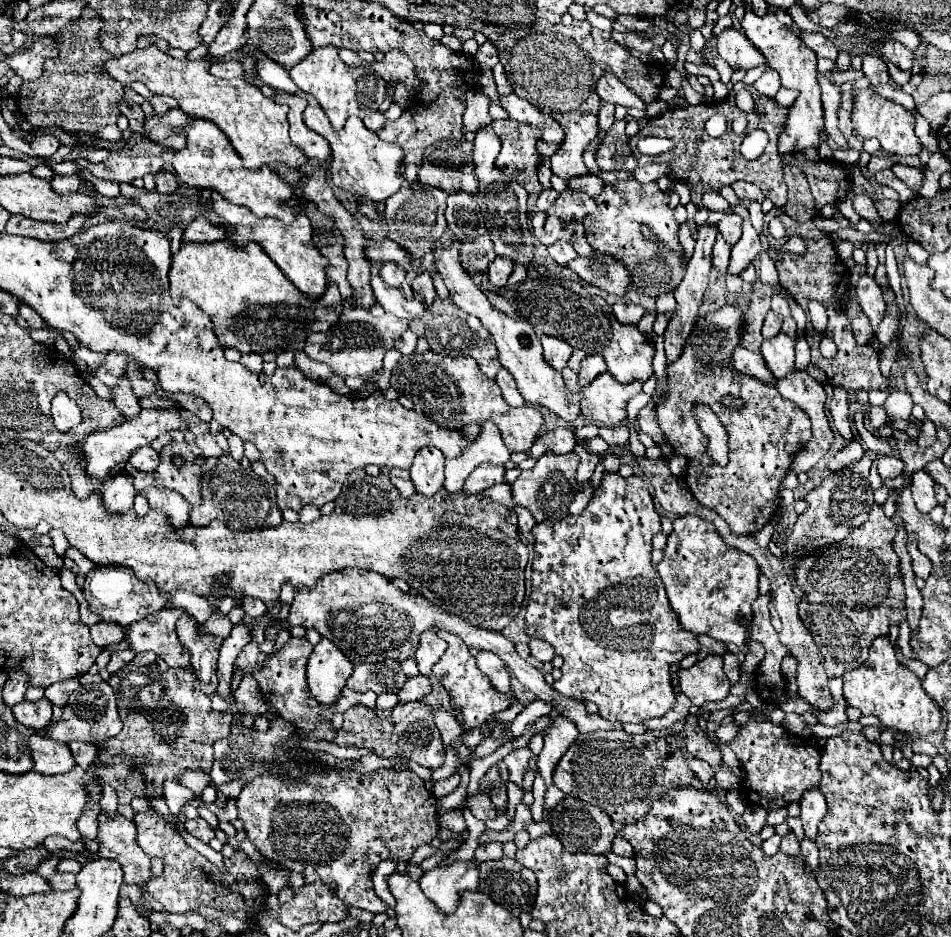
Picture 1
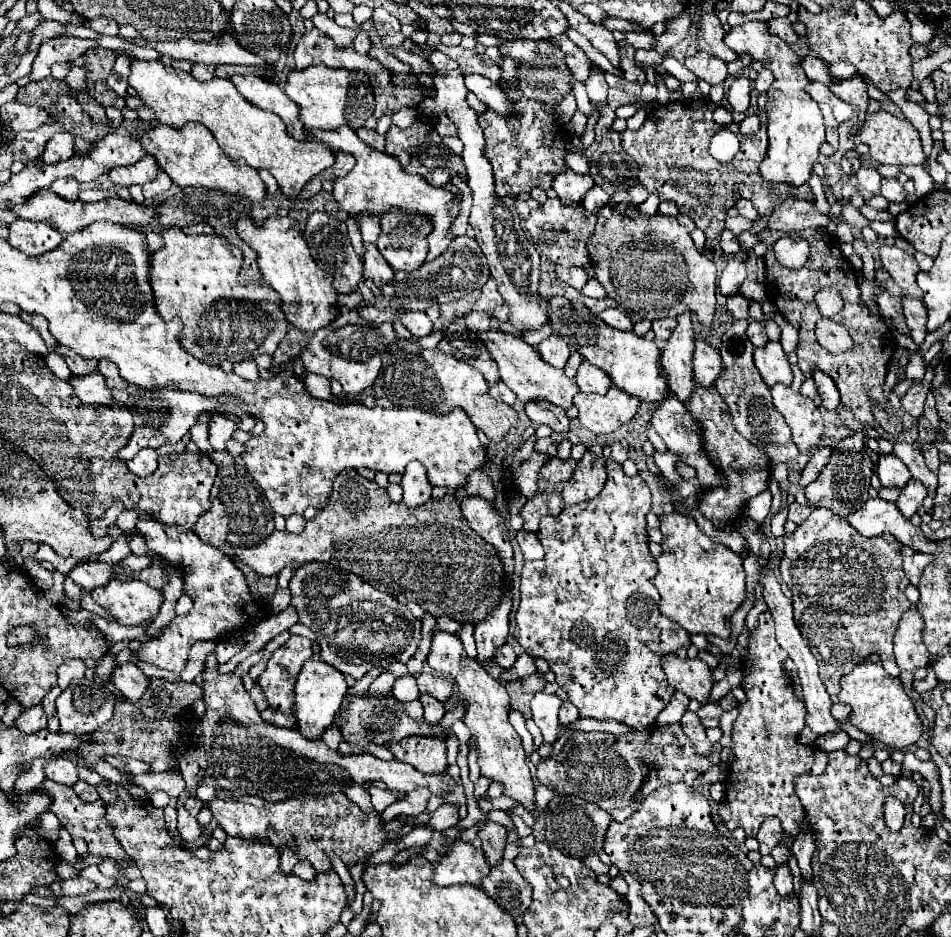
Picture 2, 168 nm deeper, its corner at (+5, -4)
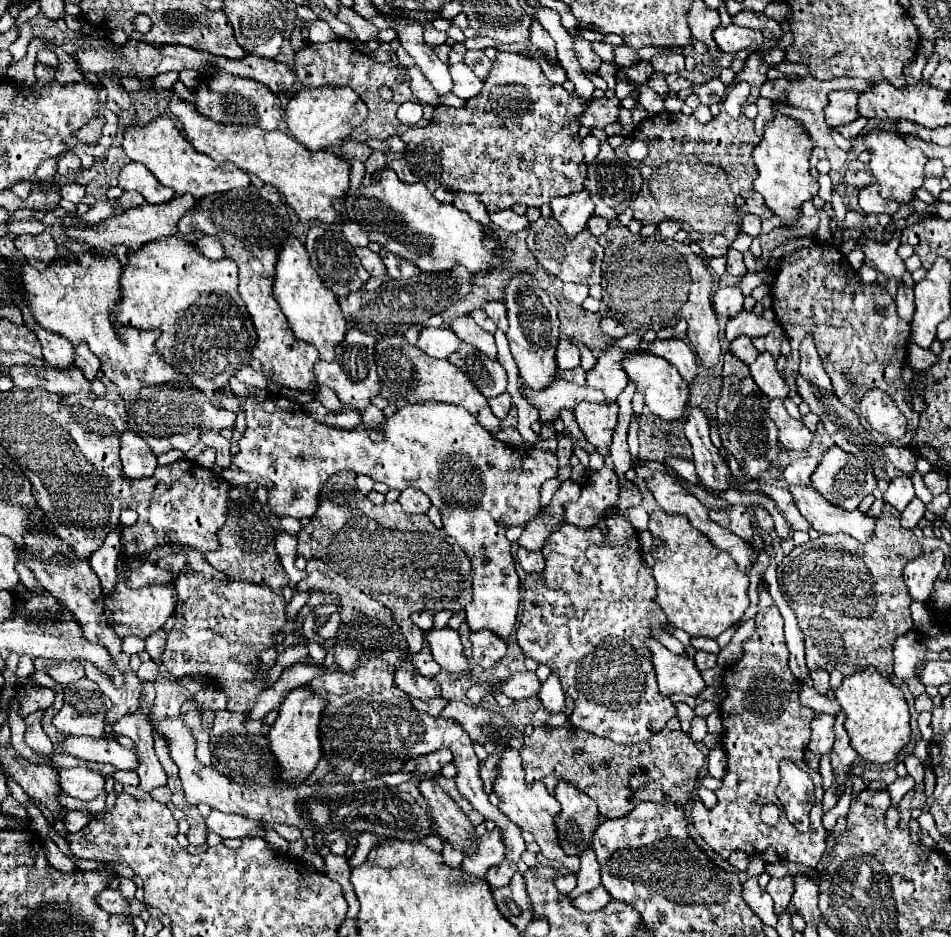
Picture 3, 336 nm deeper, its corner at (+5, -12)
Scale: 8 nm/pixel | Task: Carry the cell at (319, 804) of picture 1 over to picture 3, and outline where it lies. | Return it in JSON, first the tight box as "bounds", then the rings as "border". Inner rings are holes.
{"bounds":[205,810,265,838],"border":[[[211,810],[205,822],[209,832],[219,834],[221,838],[245,838],[251,834],[263,836],[265,832],[261,822],[251,822],[249,818],[239,818],[239,814],[223,814],[219,810]]]}

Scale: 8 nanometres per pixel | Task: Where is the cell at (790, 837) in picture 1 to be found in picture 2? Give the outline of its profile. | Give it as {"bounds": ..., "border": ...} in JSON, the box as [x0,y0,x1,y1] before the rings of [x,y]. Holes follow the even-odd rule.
{"bounds":[773,864,793,896],"border":[[[787,864],[777,868],[773,884],[775,884],[775,890],[779,896],[789,896],[793,892],[793,876],[791,876],[791,870]]]}

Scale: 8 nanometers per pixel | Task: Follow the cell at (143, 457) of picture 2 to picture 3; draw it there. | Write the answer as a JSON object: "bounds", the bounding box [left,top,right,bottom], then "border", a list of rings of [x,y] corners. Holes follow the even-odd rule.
{"bounds":[121,430,157,478],"border":[[[127,430],[121,436],[121,464],[127,478],[151,478],[157,468],[157,458],[143,438]]]}

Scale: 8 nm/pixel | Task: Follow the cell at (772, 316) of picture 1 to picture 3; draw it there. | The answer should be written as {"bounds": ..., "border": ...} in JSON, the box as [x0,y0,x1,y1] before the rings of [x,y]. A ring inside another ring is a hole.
{"bounds":[729,336,759,364],"border":[[[739,336],[737,340],[733,340],[731,346],[729,346],[729,350],[731,350],[739,360],[743,360],[745,364],[755,362],[755,358],[759,356],[759,350],[753,346],[753,342],[751,342],[749,336]]]}

